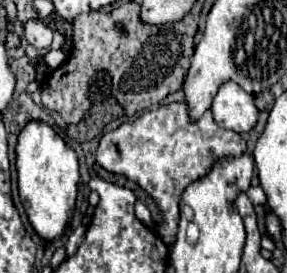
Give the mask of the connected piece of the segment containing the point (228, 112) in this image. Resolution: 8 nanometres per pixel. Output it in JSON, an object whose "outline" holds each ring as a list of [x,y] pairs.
{"outline":[[[225,82],[219,86],[211,104],[211,112],[221,128],[237,132],[249,132],[259,116],[253,96],[235,82]]]}

